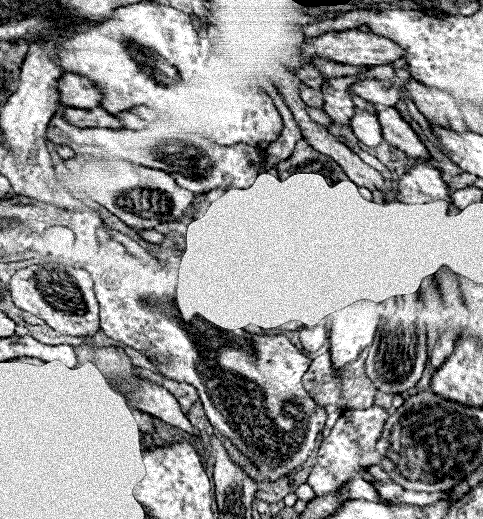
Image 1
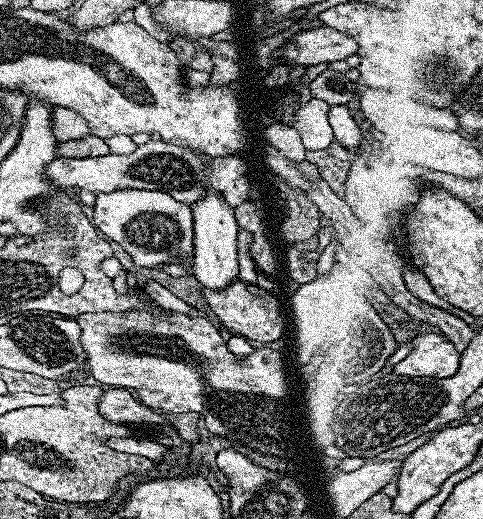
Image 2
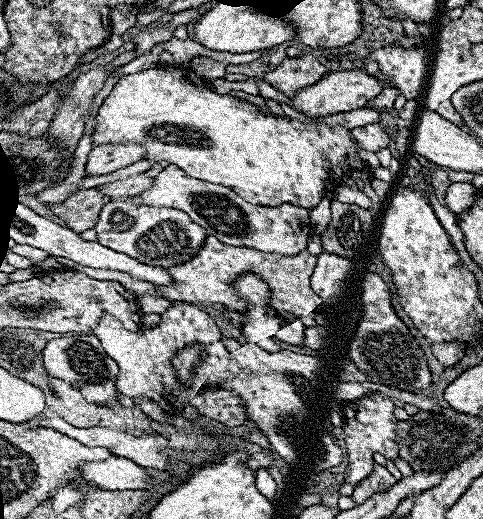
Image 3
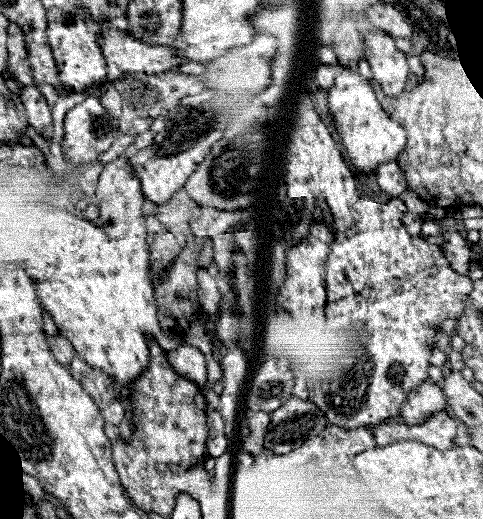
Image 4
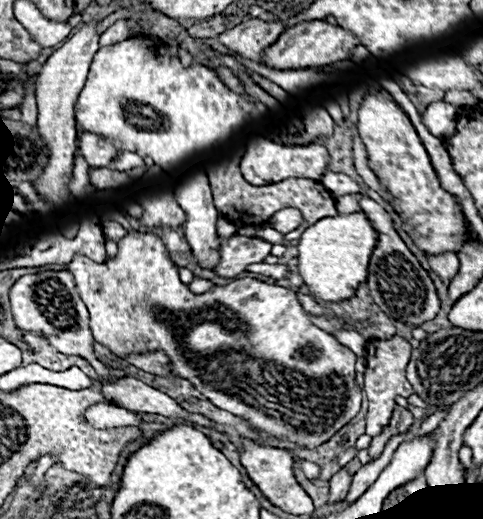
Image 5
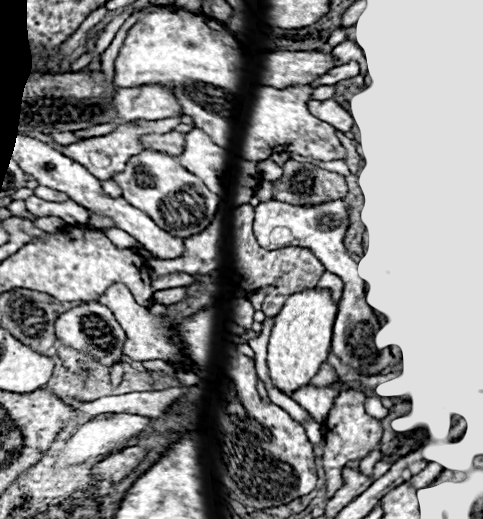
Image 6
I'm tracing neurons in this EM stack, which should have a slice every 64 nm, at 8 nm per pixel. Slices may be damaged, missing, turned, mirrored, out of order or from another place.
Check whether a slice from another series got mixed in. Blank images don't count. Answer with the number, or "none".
4

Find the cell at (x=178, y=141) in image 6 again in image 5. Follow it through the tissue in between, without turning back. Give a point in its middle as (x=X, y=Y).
(x=102, y=179)

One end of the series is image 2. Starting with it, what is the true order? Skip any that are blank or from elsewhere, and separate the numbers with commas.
2, 1, 5, 3, 6

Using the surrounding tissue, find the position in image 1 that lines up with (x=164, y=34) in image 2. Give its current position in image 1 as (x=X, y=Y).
(x=189, y=8)

